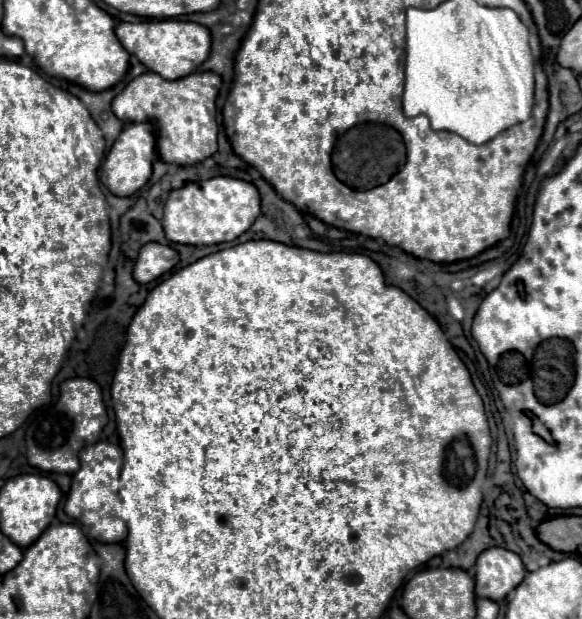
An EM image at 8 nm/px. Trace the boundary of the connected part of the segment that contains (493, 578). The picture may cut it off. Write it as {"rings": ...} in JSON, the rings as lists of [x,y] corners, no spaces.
{"rings":[[[488,548],[476,560],[476,594],[500,602],[526,576],[518,554],[506,548]]]}

